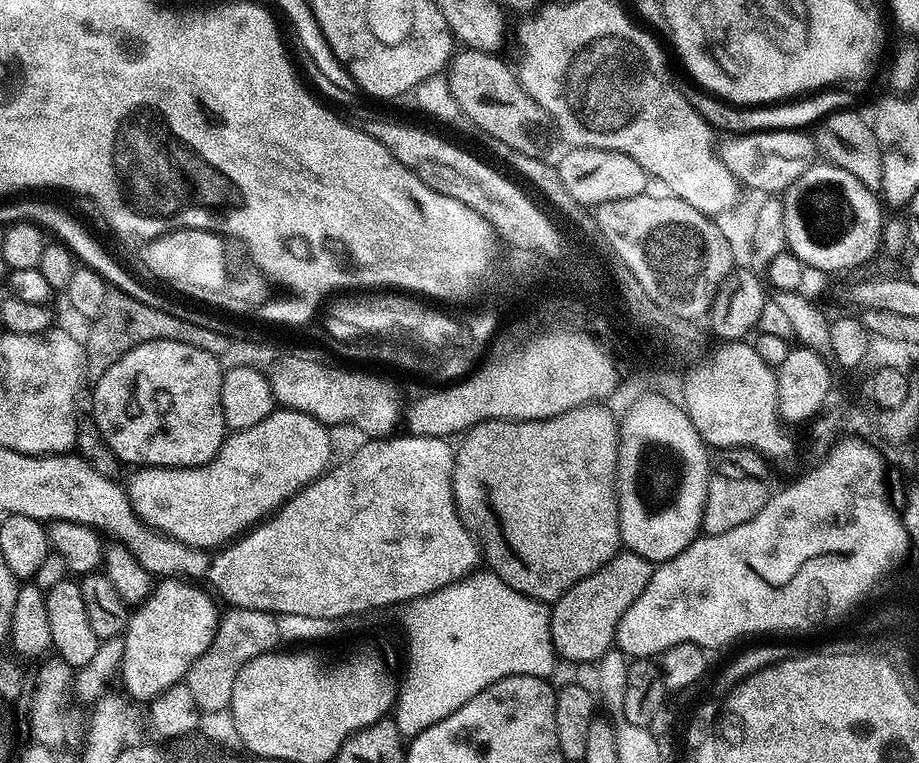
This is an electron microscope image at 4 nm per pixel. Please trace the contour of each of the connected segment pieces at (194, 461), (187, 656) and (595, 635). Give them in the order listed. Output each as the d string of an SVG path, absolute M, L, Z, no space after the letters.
M165 340L146 342L142 346L134 346L134 350L130 350L126 354L122 354L122 358L118 358L118 362L114 362L114 366L110 366L110 370L106 370L106 374L102 374L102 378L94 381L93 388L96 389L92 392L90 416L95 420L102 438L110 446L110 450L114 450L114 454L120 459L121 465L136 464L132 466L150 468L201 468L202 465L209 464L218 454L220 447L224 445L226 425L222 414L223 377L224 372L219 364L218 356L210 354L206 350L198 350L198 346L186 346L186 342L166 342Z
M164 578L153 587L144 603L129 615L128 627L122 633L125 654L118 676L121 681L124 679L125 690L134 699L151 702L187 677L190 666L203 654L206 646L210 646L216 633L218 611L215 603L217 601L195 583L183 578Z
M621 550L597 572L582 578L582 582L570 586L566 594L558 597L550 608L550 630L557 657L572 664L599 662L615 645L618 622L622 622L622 614L634 606L638 594L646 590L653 567L653 561L642 558L638 553Z

